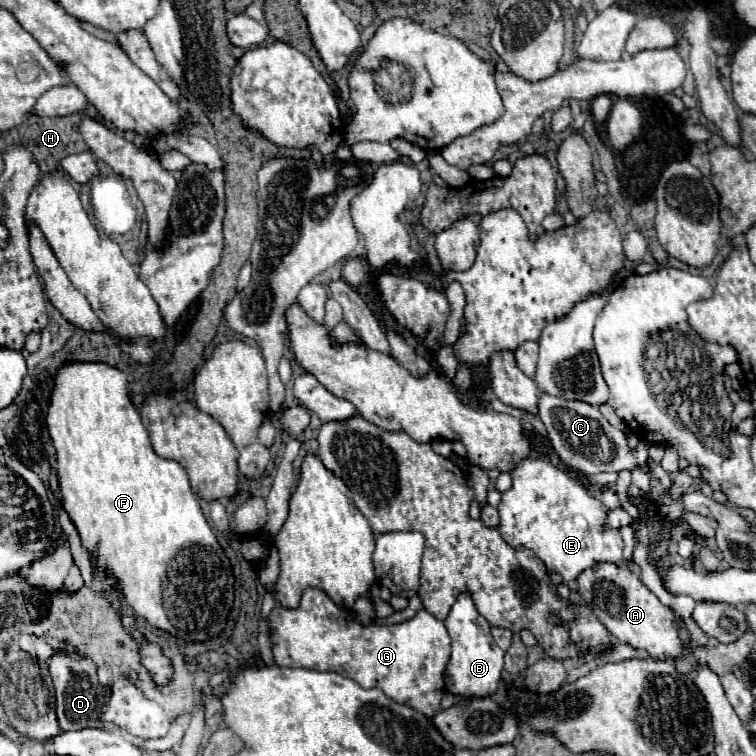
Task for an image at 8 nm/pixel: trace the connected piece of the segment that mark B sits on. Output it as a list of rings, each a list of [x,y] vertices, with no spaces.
[[[461,592],[443,620],[449,636],[451,636],[451,656],[445,670],[445,686],[451,694],[459,694],[465,698],[471,696],[489,696],[497,690],[503,670],[503,650],[493,642],[491,624],[477,612],[473,598],[469,592]]]

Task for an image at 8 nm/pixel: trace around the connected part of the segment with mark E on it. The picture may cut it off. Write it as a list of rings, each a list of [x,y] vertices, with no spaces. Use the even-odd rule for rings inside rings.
[[[527,458],[517,464],[517,468],[511,472],[511,476],[513,476],[513,488],[503,492],[503,498],[497,506],[499,516],[501,516],[501,524],[497,530],[501,532],[503,540],[509,546],[513,546],[513,548],[525,546],[525,548],[533,550],[545,562],[549,572],[557,572],[563,576],[563,584],[567,584],[571,590],[577,590],[577,576],[585,568],[591,568],[599,562],[613,562],[613,564],[623,562],[621,532],[603,528],[607,510],[603,508],[603,504],[599,500],[591,498],[581,484],[573,482],[563,470],[555,468],[549,460]]]

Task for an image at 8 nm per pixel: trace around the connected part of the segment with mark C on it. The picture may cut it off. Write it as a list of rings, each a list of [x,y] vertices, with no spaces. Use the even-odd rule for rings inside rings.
[[[541,394],[539,400],[539,418],[549,432],[551,446],[559,454],[561,462],[565,462],[575,474],[597,474],[597,472],[621,472],[635,470],[639,466],[647,466],[649,460],[649,444],[639,444],[637,450],[627,446],[625,434],[611,426],[599,408],[585,402],[571,402],[557,396]]]

